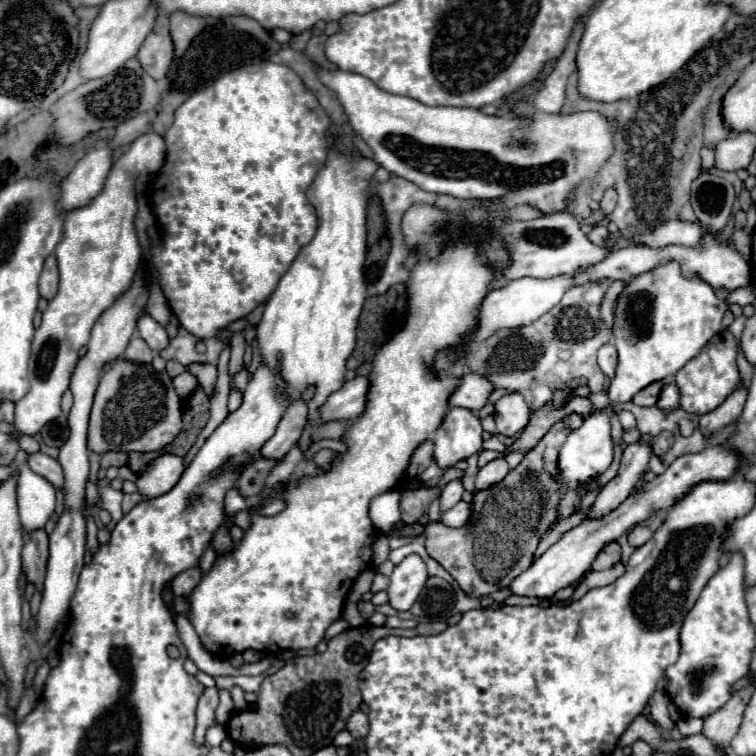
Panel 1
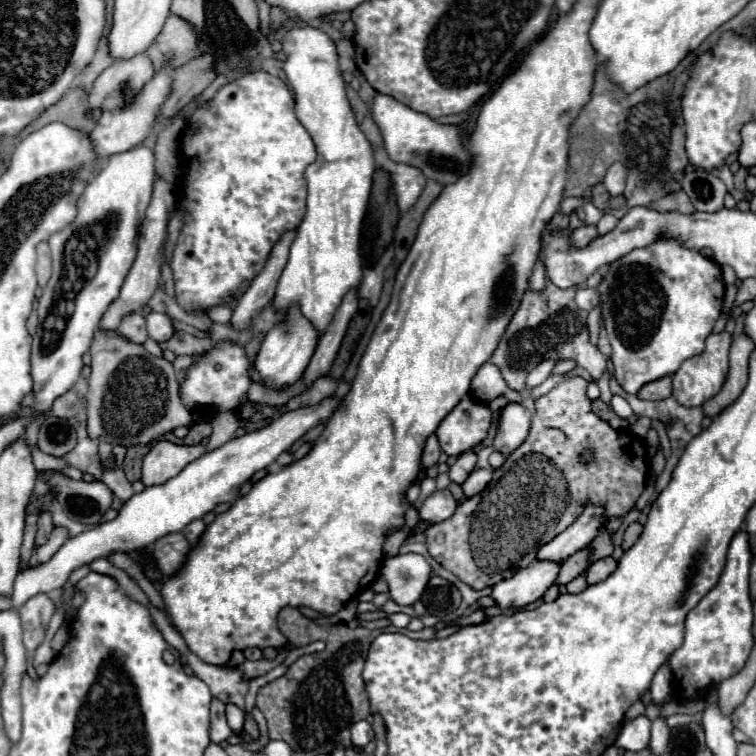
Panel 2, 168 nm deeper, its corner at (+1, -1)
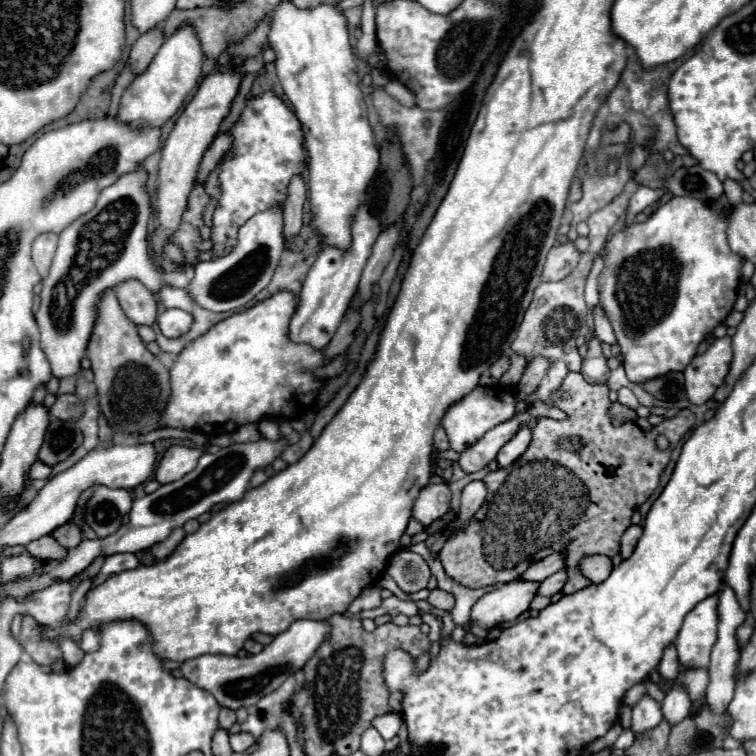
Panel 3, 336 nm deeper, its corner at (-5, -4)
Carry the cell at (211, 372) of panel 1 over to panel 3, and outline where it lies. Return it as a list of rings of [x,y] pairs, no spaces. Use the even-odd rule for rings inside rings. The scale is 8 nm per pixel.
[[[170,446],[162,456],[156,468],[156,480],[160,484],[168,484],[186,476],[192,468],[196,468],[198,458],[204,454],[200,448],[184,448],[184,446]]]

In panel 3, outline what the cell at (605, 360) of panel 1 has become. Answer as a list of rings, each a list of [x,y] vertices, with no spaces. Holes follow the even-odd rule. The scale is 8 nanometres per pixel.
[[[594,306],[594,336],[600,340],[600,342],[606,342],[606,344],[614,344],[616,338],[614,338],[614,332],[612,332],[612,326],[604,314],[604,310],[600,306]]]

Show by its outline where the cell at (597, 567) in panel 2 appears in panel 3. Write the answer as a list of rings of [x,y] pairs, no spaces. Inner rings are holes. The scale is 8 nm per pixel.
[[[592,554],[592,556],[584,556],[580,562],[580,572],[590,578],[594,584],[604,582],[610,572],[612,572],[612,560],[608,556],[600,556],[600,554]]]

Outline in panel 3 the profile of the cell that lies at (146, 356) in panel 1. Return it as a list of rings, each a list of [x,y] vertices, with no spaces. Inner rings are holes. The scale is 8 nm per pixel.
[[[124,280],[116,288],[118,302],[134,324],[152,326],[156,322],[156,298],[138,280]]]

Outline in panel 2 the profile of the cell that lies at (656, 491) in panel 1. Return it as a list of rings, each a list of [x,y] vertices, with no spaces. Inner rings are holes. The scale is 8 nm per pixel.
[[[534,559],[526,569],[514,573],[514,577],[494,585],[492,597],[498,607],[522,609],[528,603],[542,599],[550,585],[556,583],[562,563]]]

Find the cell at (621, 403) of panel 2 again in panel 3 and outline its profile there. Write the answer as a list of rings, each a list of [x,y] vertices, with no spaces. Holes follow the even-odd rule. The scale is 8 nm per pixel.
[[[620,388],[618,390],[618,402],[628,406],[628,408],[634,408],[634,410],[638,408],[638,400],[636,400],[636,396],[634,396],[634,392],[630,388]]]

